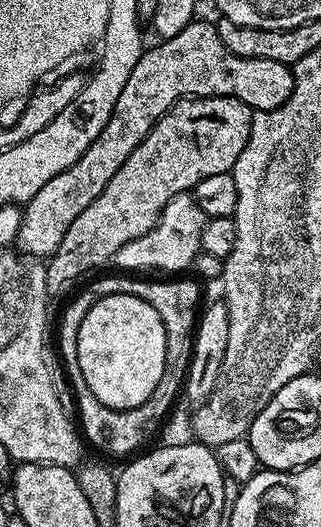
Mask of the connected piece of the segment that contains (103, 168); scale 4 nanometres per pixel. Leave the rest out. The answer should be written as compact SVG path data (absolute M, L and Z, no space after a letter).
M202 18L180 30L176 38L155 45L155 48L147 47L143 51L128 82L124 82L124 90L120 90L120 98L116 98L116 110L112 118L108 118L108 126L100 130L100 138L84 150L75 164L56 174L52 182L47 182L24 205L16 244L25 255L39 258L54 255L60 242L64 242L64 234L68 234L68 226L92 206L100 190L108 186L112 174L128 162L128 154L144 142L152 126L156 126L178 100L192 96L231 96L255 112L267 112L284 106L294 89L291 65L260 58L240 58L227 52L224 42L220 42L217 23L209 24Z

